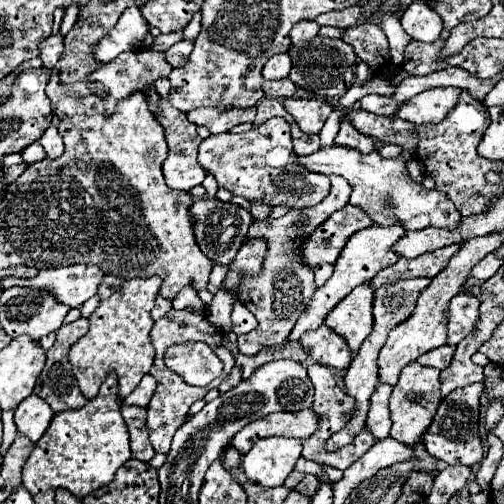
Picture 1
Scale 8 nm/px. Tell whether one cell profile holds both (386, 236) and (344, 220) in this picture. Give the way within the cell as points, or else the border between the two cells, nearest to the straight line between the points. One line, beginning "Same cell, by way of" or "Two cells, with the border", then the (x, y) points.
Two cells, with the border (334, 265), (341, 251), (345, 248), (347, 241), (355, 233), (376, 224)

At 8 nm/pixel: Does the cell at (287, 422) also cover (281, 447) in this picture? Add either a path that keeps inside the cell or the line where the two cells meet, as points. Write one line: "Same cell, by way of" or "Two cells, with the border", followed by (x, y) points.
Two cells, with the border (242, 456), (246, 455), (251, 450), (251, 447), (253, 447), (253, 445), (257, 441), (259, 441), (259, 439), (279, 436), (297, 438), (302, 440)

